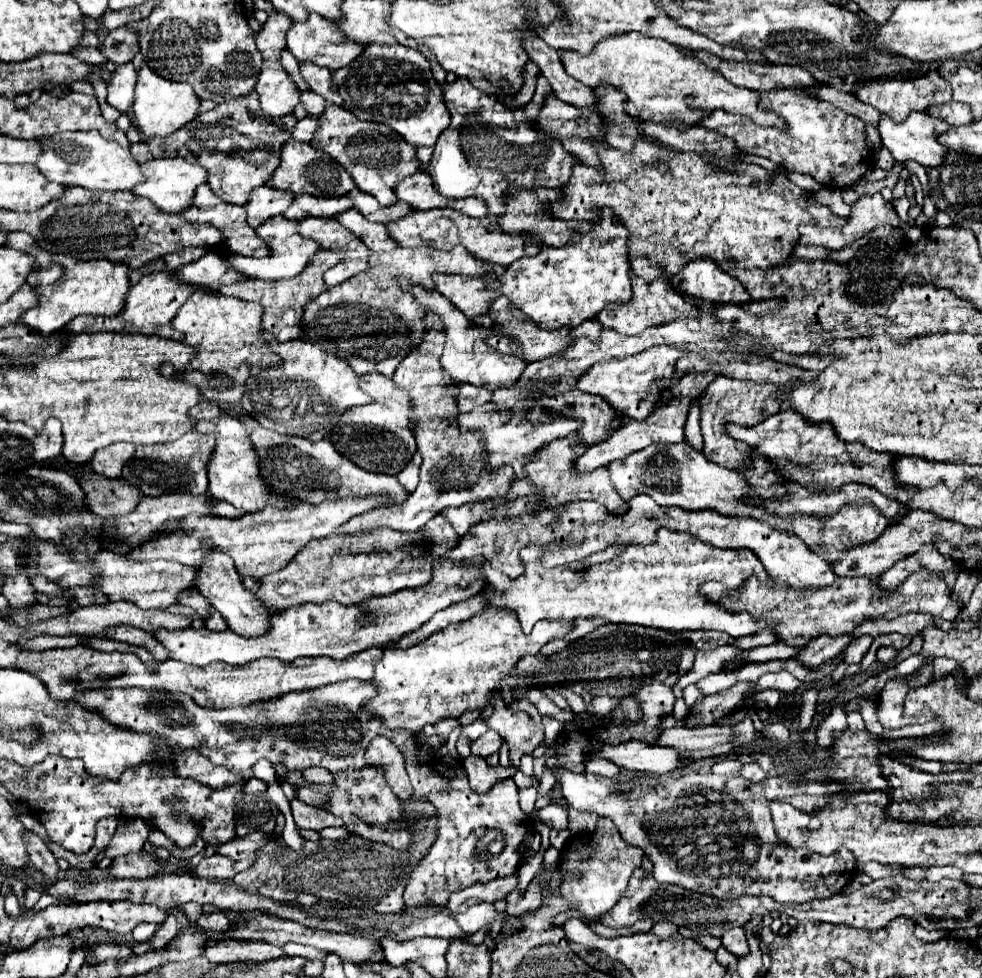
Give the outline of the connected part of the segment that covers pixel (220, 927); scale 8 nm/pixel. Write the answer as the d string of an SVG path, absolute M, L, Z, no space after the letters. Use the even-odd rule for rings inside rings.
M213 912L213 914L209 914L209 916L201 916L201 918L197 920L197 924L199 924L201 928L213 930L213 932L227 932L227 930L233 926L233 922L231 922L223 912Z

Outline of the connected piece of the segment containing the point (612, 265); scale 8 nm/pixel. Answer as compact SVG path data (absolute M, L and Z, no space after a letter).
M609 208L602 209L602 217L593 222L593 228L587 234L573 232L569 244L561 248L541 248L533 258L521 258L505 268L501 274L499 292L507 296L515 308L527 314L539 328L557 330L557 328L577 328L583 320L595 318L597 312L609 302L627 302L631 298L631 268L625 256L625 228L613 224L613 214Z

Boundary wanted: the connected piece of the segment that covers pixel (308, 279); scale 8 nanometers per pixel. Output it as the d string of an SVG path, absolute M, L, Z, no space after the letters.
M317 250L315 256L311 258L311 262L307 264L307 268L295 276L293 280L275 280L275 282L267 282L267 280L239 280L231 286L221 286L219 294L229 294L247 302L257 302L263 306L263 316L261 316L261 328L267 332L273 332L273 336L277 340L289 340L289 338L299 338L301 336L301 328L299 328L299 320L303 314L305 304L315 298L317 294L321 294L323 290L327 290L325 282L323 282L323 272L325 268L329 268L329 264L337 264L337 260L341 260L339 252L333 250Z

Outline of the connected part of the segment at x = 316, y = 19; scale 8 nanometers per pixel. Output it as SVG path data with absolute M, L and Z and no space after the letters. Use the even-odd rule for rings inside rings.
M309 14L305 22L291 24L291 28L287 30L287 48L299 62L309 60L309 62L329 68L329 70L343 68L345 64L349 64L363 52L363 46L353 44L353 40L345 40L345 36L341 36L341 32L337 32L337 26L331 20L325 20L323 16L317 16L317 14Z

